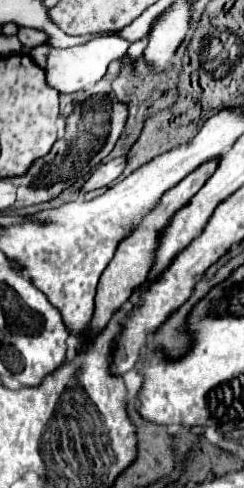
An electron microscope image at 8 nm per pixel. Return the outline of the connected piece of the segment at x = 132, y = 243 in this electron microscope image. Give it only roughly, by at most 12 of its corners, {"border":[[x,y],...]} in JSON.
{"border":[[190,172],[120,242],[98,282],[88,334],[146,280],[158,232],[214,174]]}

